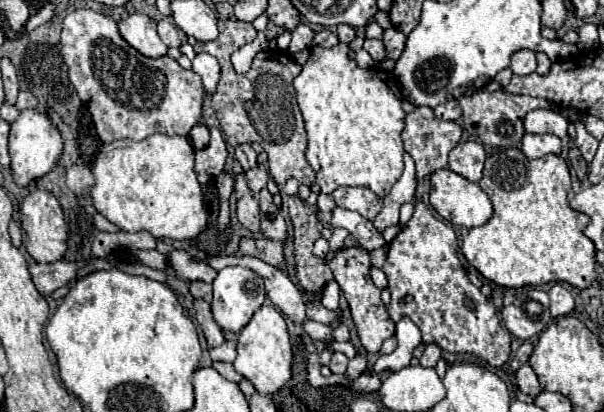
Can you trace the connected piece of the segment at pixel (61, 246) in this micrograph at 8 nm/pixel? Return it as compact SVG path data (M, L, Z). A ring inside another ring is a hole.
M45 189L31 191L21 207L19 207L19 223L25 231L25 249L37 263L53 263L59 261L67 251L67 223L63 217L63 209L55 195L51 195Z

